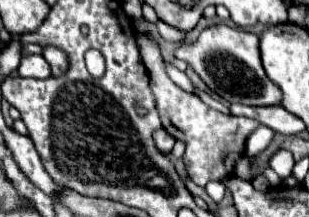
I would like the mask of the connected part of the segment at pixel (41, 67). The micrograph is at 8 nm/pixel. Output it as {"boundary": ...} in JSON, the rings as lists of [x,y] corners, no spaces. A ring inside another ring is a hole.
{"boundary":[[[26,55],[18,67],[20,77],[36,77],[36,79],[48,79],[50,77],[50,65],[42,55]]]}

